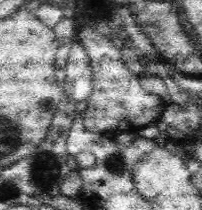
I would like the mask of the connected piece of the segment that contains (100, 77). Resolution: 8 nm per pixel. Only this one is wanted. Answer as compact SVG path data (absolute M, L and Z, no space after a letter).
M88 26L80 27L80 29L76 31L74 39L86 48L86 52L88 52L88 56L90 56L90 61L92 61L90 65L92 66L93 71L93 86L91 94L87 97L89 103L88 108L82 113L83 125L85 128L90 130L90 133L96 133L99 135L131 132L138 135L142 128L157 123L160 114L167 106L166 103L162 101L161 97L158 97L157 95L148 95L148 93L142 89L141 77L130 72L125 66L121 54L119 53L119 49L115 48L107 37L100 35L100 33Z

